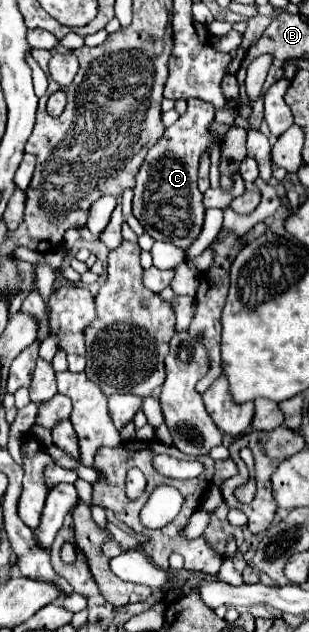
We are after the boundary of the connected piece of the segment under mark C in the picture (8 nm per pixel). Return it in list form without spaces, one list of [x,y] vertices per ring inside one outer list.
[[[190,99],[188,111],[166,129],[160,143],[156,143],[136,175],[134,187],[134,217],[142,223],[146,233],[154,241],[166,241],[182,251],[186,251],[194,239],[200,235],[204,225],[204,203],[202,193],[198,191],[198,161],[204,151],[210,153],[210,183],[214,183],[214,171],[220,157],[220,147],[216,135],[210,133],[214,121],[214,105],[202,99]]]

